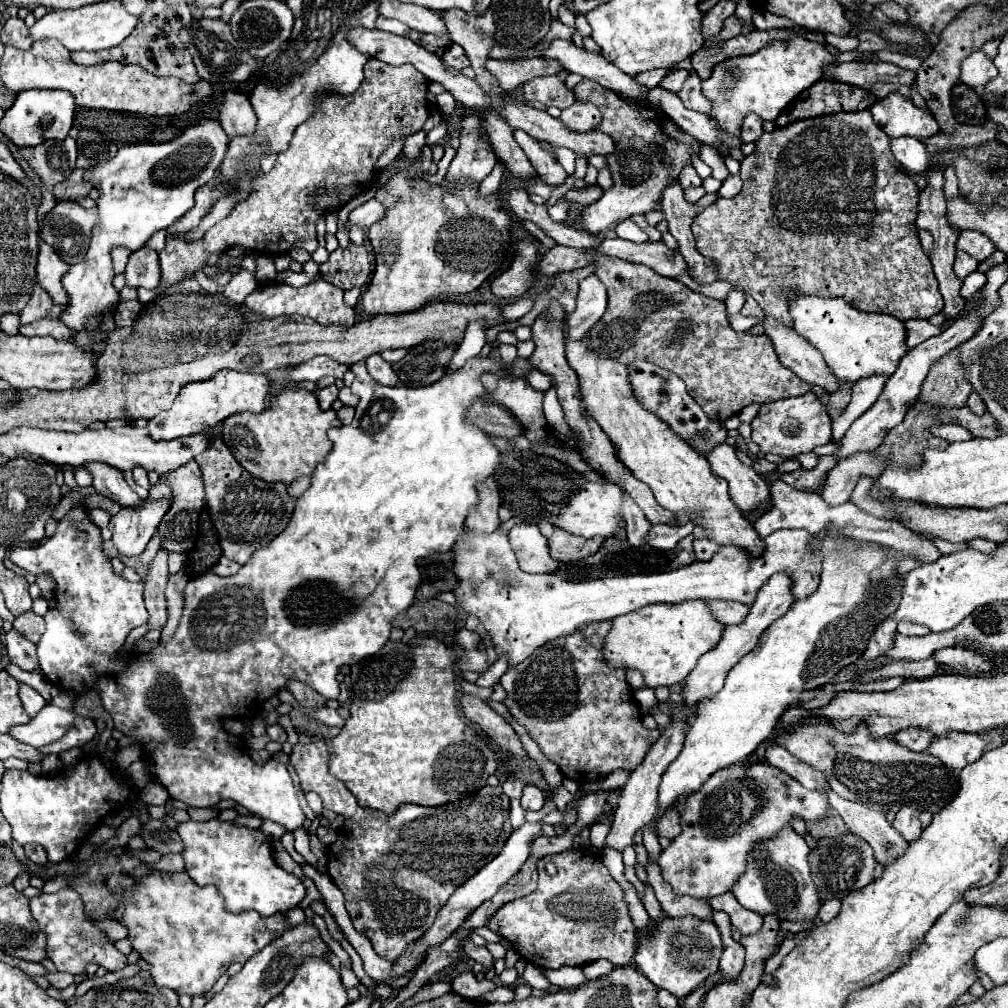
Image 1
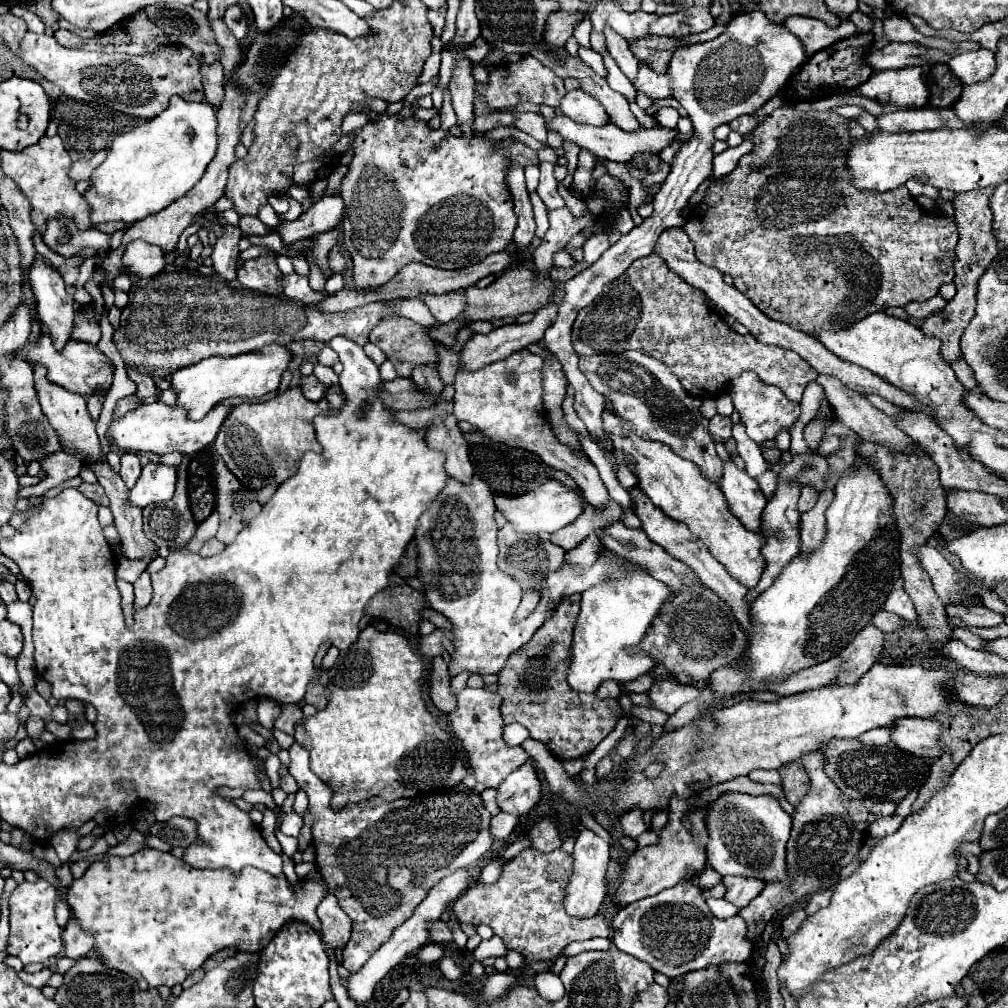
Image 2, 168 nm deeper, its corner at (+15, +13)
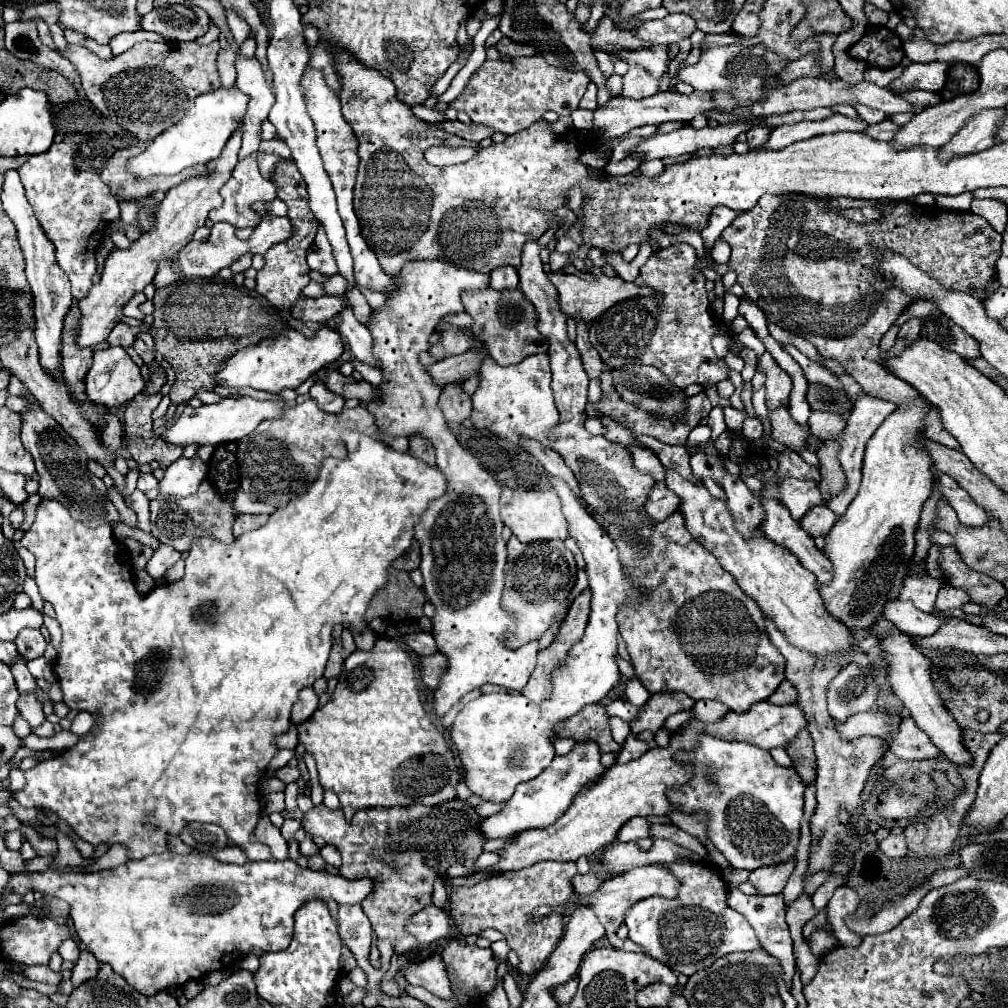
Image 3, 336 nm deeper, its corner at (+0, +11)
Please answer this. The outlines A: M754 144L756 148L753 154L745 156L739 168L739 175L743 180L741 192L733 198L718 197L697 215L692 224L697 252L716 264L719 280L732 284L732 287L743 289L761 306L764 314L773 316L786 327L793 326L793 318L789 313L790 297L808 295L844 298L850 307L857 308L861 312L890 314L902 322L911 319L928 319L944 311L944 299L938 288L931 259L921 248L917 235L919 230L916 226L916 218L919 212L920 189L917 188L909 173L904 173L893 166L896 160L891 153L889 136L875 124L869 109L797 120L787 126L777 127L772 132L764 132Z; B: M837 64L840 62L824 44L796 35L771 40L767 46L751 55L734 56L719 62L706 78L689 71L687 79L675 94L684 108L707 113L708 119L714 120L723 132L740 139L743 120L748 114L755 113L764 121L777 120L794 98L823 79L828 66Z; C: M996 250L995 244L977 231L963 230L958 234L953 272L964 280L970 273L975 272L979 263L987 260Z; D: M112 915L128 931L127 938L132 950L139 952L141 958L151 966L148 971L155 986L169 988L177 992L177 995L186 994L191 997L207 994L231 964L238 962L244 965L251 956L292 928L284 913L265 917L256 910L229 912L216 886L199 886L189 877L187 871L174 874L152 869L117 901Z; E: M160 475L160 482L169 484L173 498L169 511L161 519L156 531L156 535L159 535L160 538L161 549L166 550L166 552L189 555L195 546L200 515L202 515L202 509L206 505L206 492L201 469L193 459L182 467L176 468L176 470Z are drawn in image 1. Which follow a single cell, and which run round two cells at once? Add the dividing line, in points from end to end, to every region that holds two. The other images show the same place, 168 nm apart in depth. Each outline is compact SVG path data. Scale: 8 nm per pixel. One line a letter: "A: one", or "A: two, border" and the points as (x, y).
A: one
B: two, border (702, 78), (700, 81), (701, 93), (710, 102), (710, 109), (707, 113)
C: two, border (956, 250), (961, 249), (980, 262)
D: one
E: one

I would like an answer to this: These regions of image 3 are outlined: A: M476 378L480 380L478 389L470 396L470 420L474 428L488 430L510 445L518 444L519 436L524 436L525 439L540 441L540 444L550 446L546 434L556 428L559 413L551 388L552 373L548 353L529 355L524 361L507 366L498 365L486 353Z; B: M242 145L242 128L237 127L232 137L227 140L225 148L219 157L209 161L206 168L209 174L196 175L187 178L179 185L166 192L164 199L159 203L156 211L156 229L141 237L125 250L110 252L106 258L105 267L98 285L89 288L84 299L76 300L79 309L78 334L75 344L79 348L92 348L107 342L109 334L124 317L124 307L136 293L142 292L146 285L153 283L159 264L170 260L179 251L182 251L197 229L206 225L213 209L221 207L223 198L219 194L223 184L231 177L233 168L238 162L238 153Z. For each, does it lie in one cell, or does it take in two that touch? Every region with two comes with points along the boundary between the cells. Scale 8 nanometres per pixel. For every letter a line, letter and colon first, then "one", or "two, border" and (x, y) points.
A: one
B: one

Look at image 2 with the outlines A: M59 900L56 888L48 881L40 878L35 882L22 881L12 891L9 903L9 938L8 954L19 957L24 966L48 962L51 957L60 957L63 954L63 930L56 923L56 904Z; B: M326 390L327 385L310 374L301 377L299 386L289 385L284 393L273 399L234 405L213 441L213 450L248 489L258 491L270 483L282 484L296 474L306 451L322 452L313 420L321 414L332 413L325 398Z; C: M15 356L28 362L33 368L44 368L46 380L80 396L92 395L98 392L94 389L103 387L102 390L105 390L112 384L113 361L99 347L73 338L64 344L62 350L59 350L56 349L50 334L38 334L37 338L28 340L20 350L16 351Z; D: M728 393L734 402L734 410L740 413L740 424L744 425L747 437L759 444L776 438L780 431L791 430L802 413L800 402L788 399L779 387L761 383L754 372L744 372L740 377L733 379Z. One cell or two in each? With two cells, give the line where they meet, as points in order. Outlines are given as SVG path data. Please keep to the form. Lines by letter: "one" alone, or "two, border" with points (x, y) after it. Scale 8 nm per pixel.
A: one
B: two, border (299, 385), (301, 393), (306, 398), (313, 401), (324, 398)
C: one
D: one

